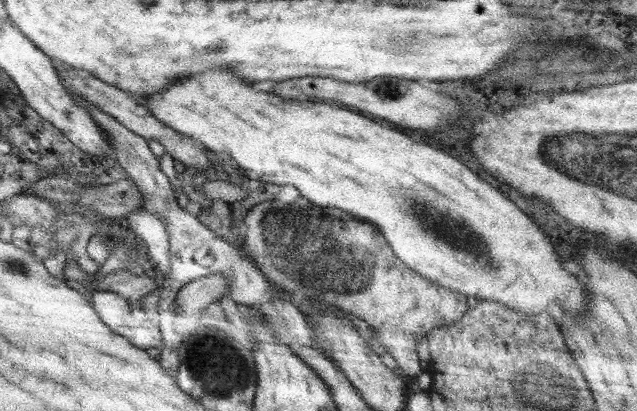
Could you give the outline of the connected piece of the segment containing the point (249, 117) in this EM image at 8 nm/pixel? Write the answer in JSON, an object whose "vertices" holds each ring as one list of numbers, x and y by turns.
{"vertices":[[207,69,205,73,199,73,197,77,185,77,183,83,169,84,164,90,152,93,144,98,133,95,132,98,139,104,148,109,148,112,158,119,161,123,168,125,171,129,178,131,182,135,187,135,197,141,201,141,205,148,214,152,226,151,237,161,239,167,247,169,248,172,254,171,265,183,273,183,273,185,293,184,300,195,307,198,309,201,323,206,337,208,345,212,349,212,352,216,369,220,375,224,380,233,385,236,388,244,391,246,393,253,407,267,414,269,428,280,442,285,444,288,455,290,456,292,472,295,477,298,489,301,498,301,500,304,506,305,508,308,521,312,526,316,541,316,543,312,548,311,553,317,557,325,562,324,561,307,563,311,571,314,574,318,580,318,586,308,586,291,583,291,584,286,579,284,575,272,572,269,563,269,557,261,557,253,553,249,553,243,545,237,545,233,523,213,515,207,513,201,509,201,505,195,501,195,497,189,493,189,491,185,487,185,485,181,481,181,473,171,469,171,461,161,457,161,451,155,445,155,443,151,429,147,429,145,421,145,411,141,407,135,381,127,375,121,369,121,365,117,361,117,359,113,341,109,341,107,331,107,329,103,301,103,301,101,283,101,279,97,273,97,273,93,259,93,255,91,249,83,245,83,243,79,239,79,235,73,227,71,227,69]]}

